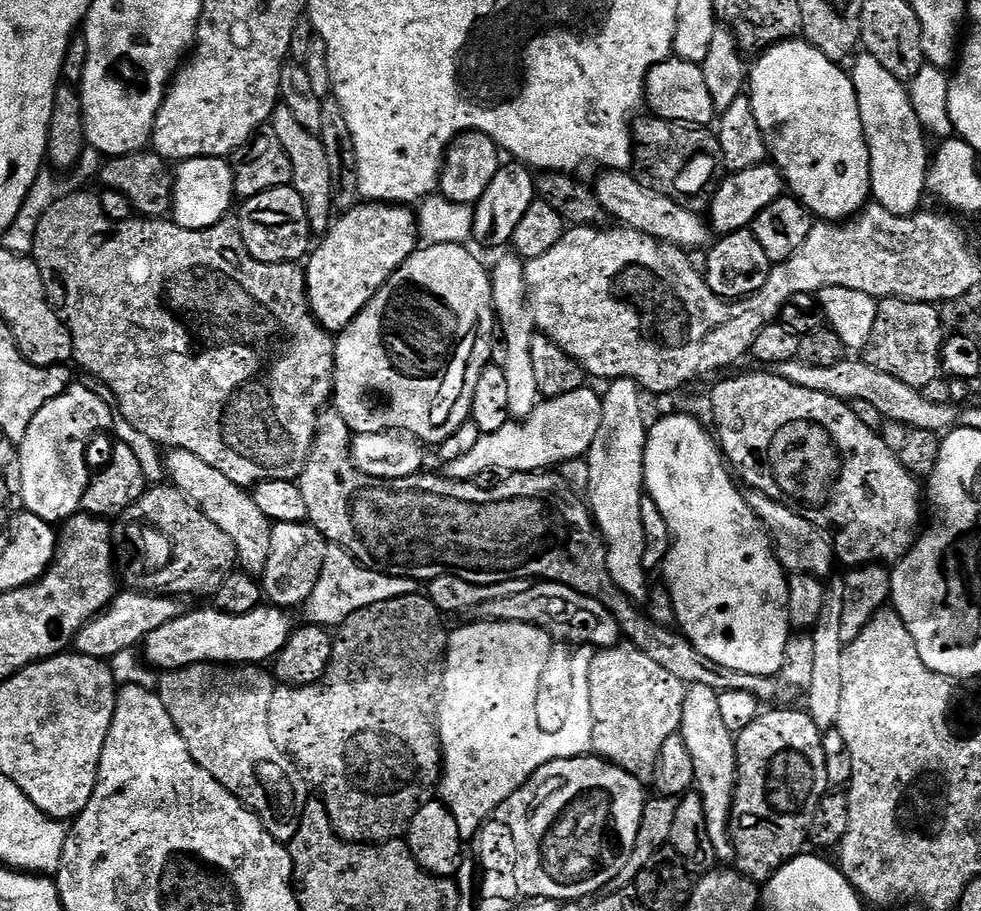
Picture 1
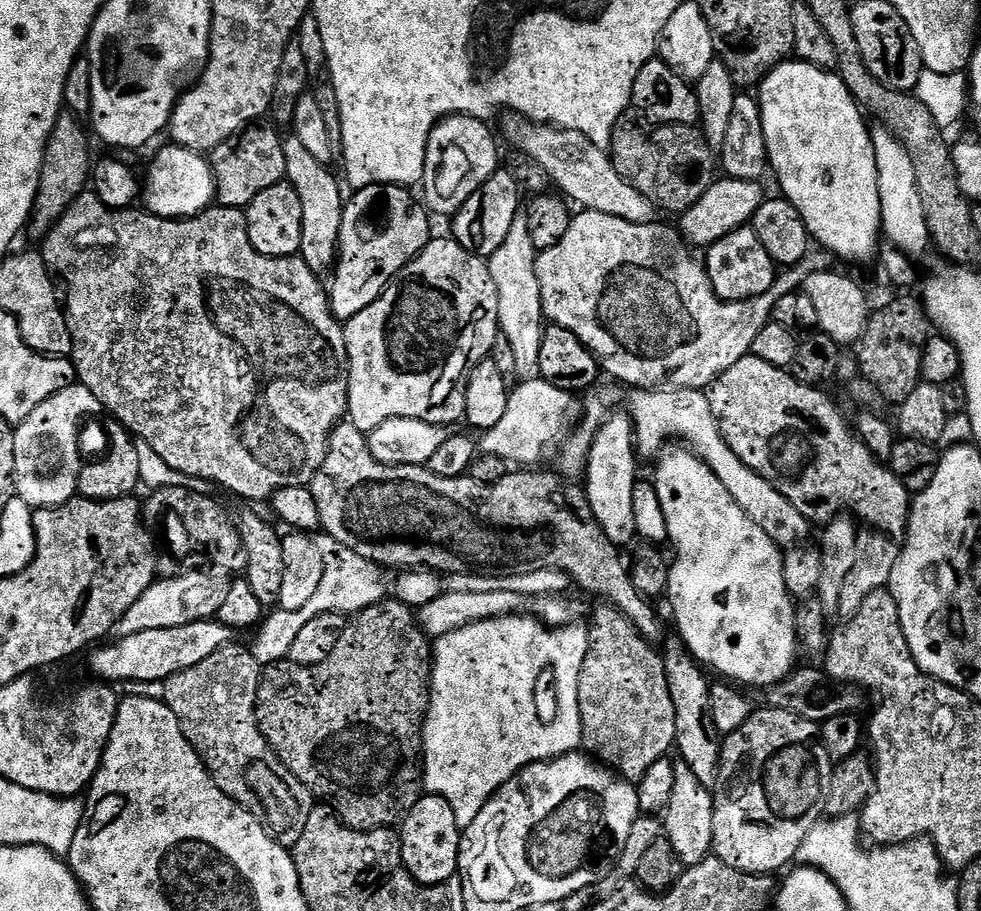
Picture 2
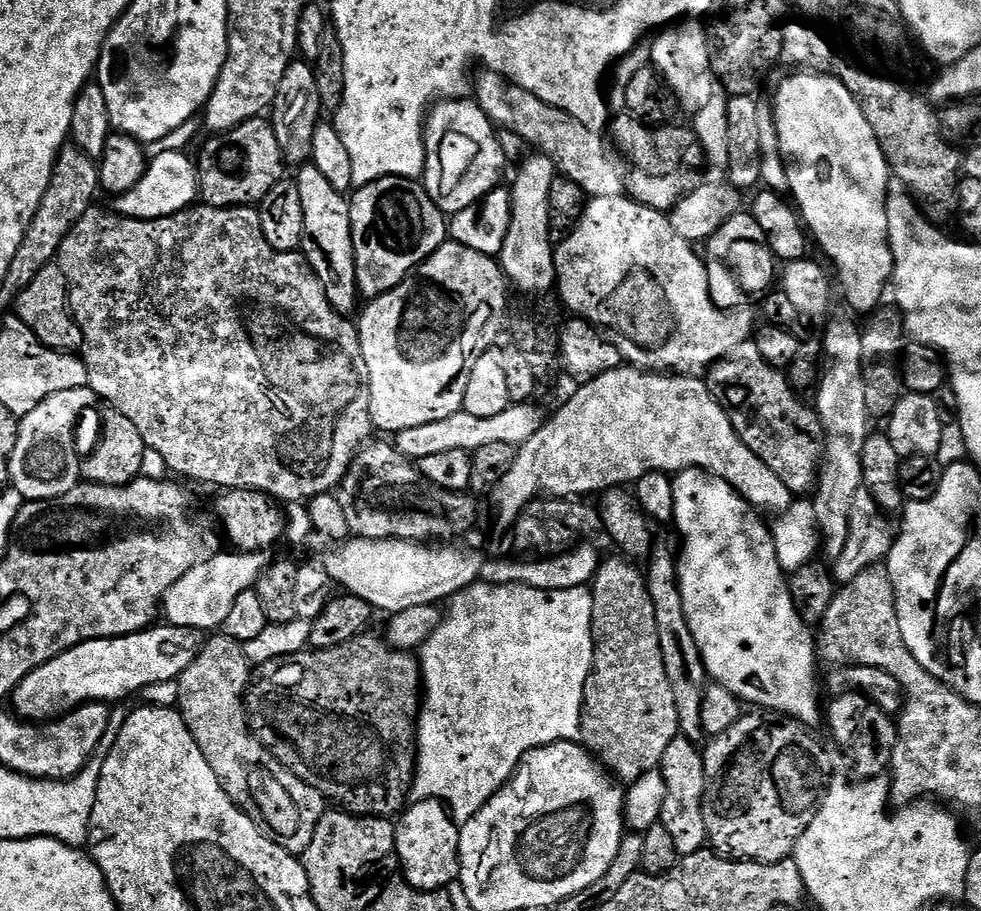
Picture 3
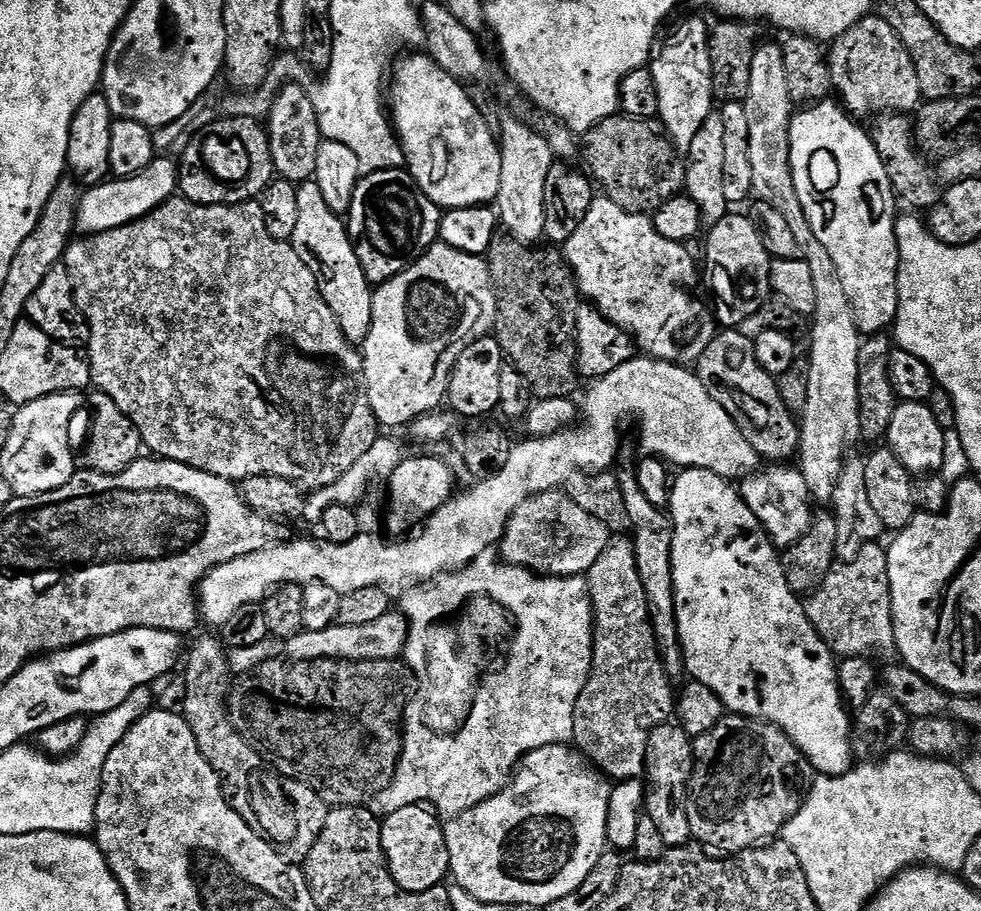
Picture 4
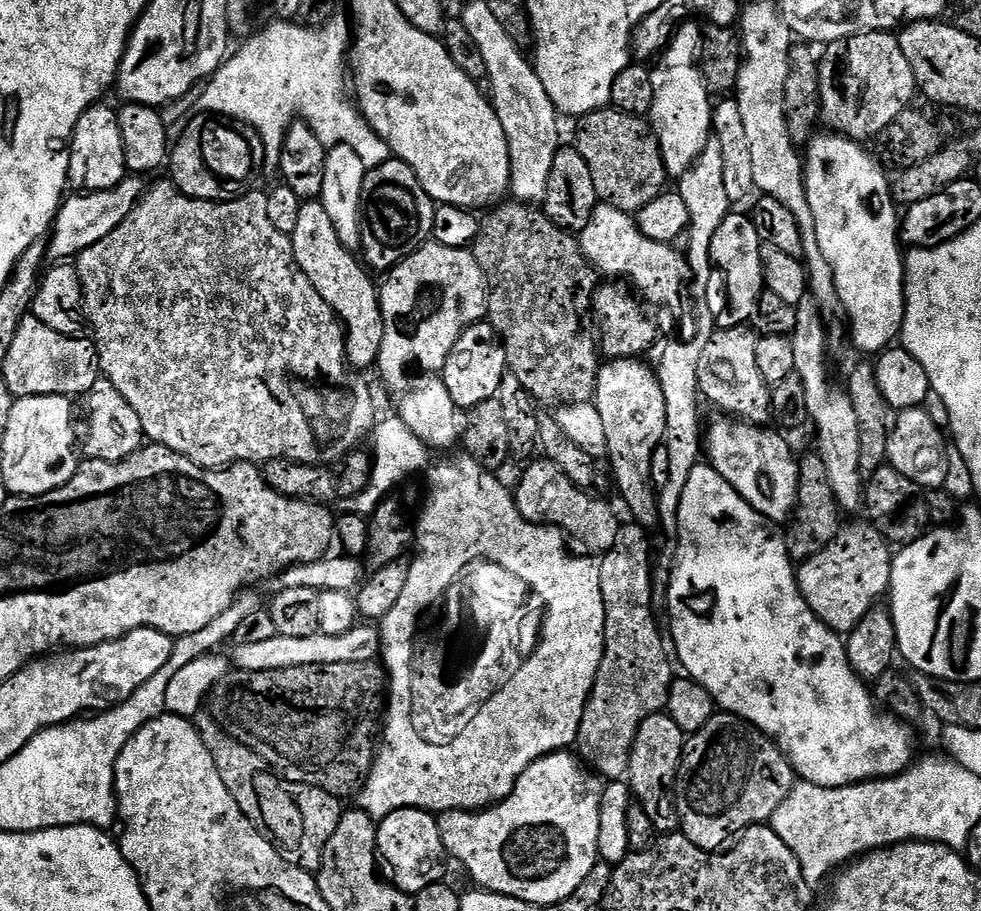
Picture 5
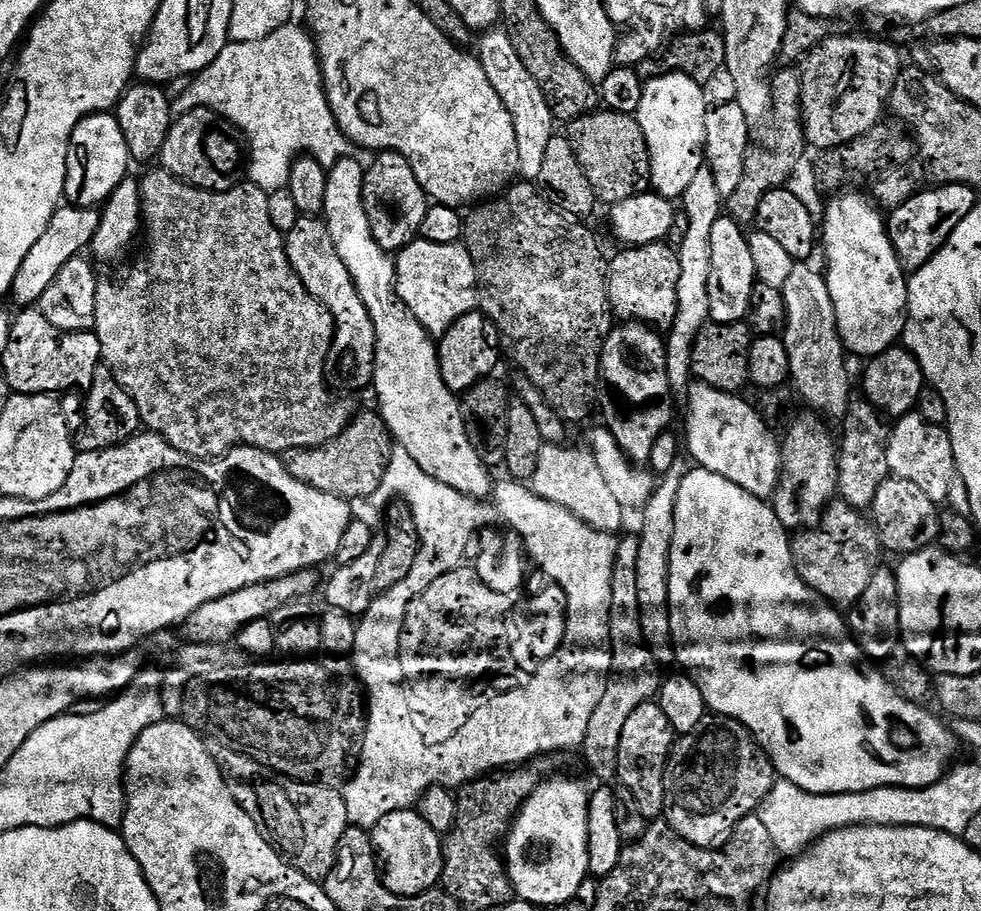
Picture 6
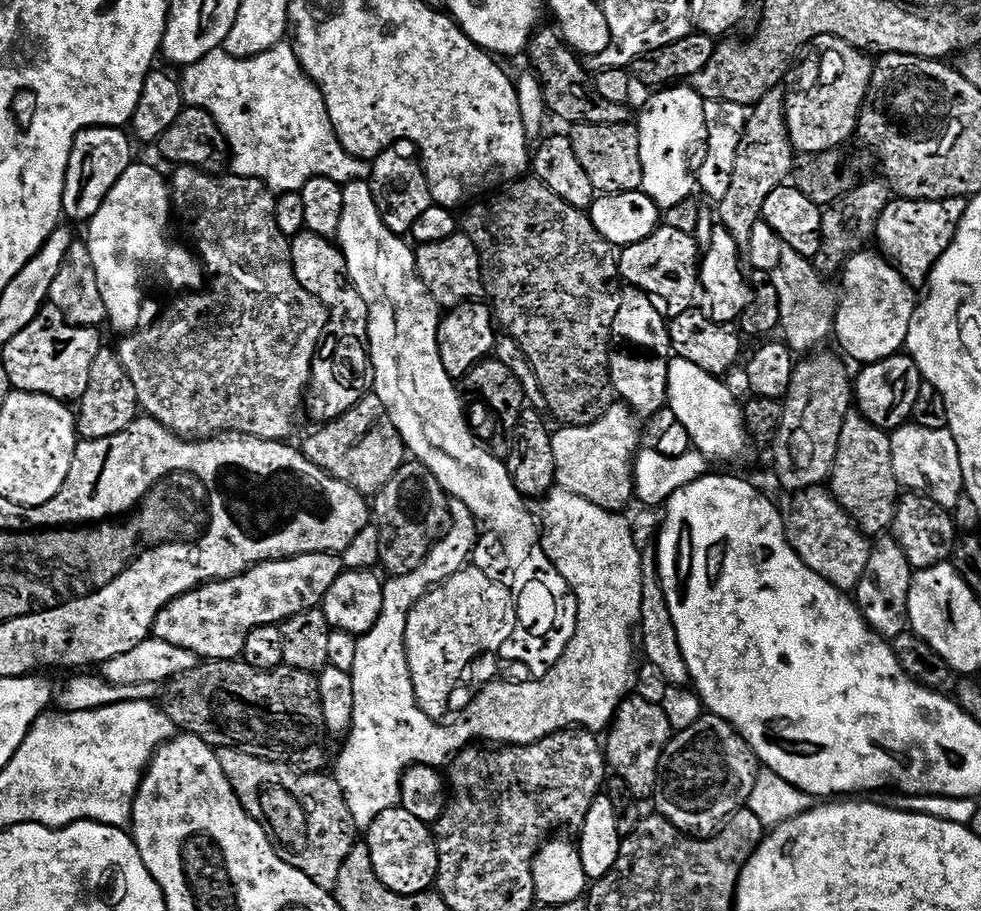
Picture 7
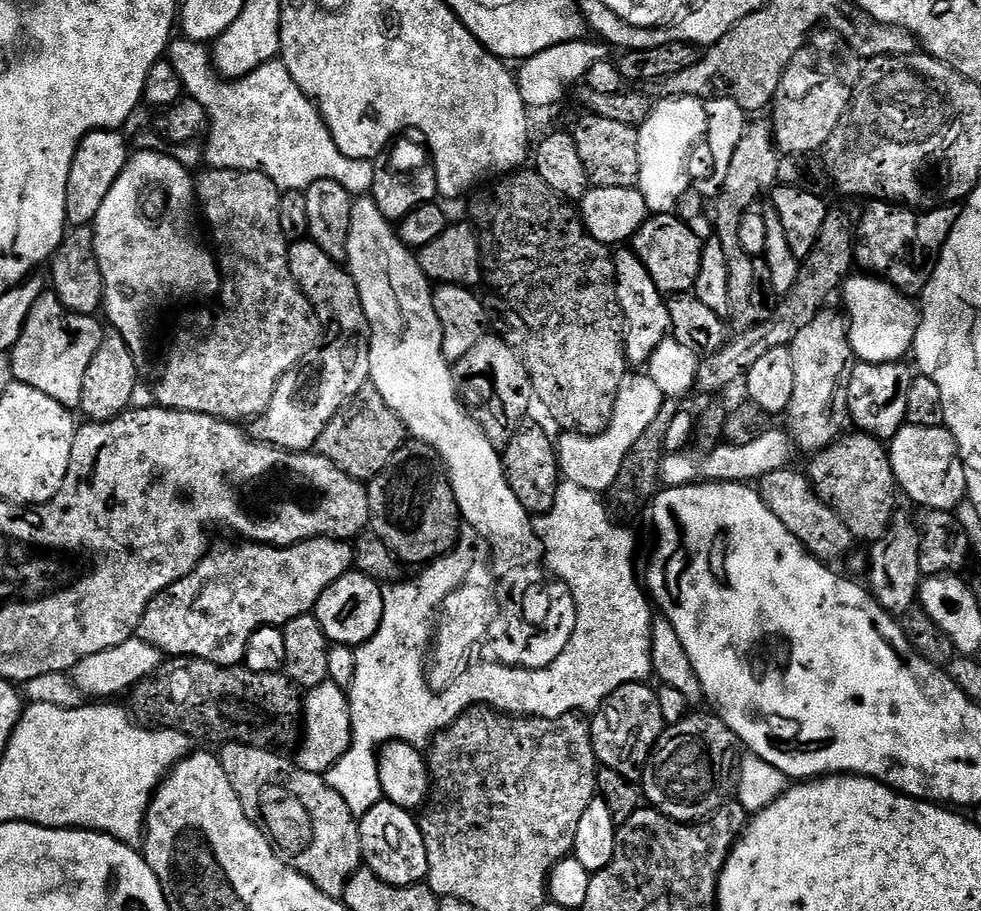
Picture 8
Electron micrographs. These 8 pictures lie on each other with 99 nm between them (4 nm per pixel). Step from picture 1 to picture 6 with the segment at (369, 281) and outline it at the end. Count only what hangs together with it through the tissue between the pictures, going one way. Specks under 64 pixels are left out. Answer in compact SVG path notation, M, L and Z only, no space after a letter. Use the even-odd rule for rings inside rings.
M382 152L377 155L375 162L365 171L362 198L366 218L370 222L370 234L374 234L374 242L378 242L384 252L399 253L400 249L419 237L422 218L426 218L430 201L418 178L414 178L410 162L406 162L400 152Z

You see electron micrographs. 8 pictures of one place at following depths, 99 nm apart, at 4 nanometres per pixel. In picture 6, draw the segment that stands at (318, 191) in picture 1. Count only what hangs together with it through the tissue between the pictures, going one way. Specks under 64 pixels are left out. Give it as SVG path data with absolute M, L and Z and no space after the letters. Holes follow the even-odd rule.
M301 215L300 220L294 222L294 230L286 234L284 249L290 266L296 271L308 293L319 304L326 306L336 324L336 333L332 336L332 345L324 360L329 385L348 394L360 392L363 388L371 389L376 378L374 322L358 294L354 278L350 278L350 270L346 270L346 262L342 262L342 258L338 258L338 250L334 250L327 224L315 216Z

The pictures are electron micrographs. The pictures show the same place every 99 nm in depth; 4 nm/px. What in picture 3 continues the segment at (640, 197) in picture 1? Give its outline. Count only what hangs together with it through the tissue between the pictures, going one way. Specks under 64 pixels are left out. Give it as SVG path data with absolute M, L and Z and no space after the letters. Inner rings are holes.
M484 70L479 74L481 76L476 80L474 103L488 115L497 129L513 131L525 145L533 144L539 155L550 158L563 179L574 182L584 191L585 197L617 195L618 178L604 162L600 144L596 141L599 139L593 133L562 110L534 98L518 85L511 84L500 73Z

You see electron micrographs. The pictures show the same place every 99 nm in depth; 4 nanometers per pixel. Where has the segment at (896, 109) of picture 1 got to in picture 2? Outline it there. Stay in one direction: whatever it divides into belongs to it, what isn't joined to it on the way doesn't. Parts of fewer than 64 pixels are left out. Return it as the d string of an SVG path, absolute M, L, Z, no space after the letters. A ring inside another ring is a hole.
M887 126L871 129L874 158L878 162L878 194L880 195L880 227L887 243L909 257L917 258L930 248L928 227L924 221L922 198L918 194L912 156L902 146L895 132Z

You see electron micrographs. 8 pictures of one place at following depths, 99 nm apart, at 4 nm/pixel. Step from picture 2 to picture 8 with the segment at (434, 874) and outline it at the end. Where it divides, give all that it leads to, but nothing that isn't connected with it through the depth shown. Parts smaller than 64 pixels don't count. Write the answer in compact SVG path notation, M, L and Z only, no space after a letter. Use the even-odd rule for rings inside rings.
M381 800L359 817L360 855L363 863L375 876L395 888L410 888L419 885L428 875L426 842L420 832L417 817L407 808L399 808L389 800Z

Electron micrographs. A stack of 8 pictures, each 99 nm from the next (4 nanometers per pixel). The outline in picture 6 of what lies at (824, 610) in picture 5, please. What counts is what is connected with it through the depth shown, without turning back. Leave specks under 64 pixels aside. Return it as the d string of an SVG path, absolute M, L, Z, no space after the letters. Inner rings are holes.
M837 498L824 509L824 516L814 528L797 531L791 537L794 566L823 600L841 609L851 609L862 598L874 570L881 567L882 549L876 526L863 511L851 508Z

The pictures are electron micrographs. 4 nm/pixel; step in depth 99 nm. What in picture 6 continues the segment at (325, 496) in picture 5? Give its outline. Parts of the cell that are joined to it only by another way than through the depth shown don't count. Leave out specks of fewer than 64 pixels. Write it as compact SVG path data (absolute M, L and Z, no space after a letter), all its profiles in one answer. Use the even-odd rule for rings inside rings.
M357 411L346 426L346 430L342 430L342 434L338 434L338 438L334 438L317 448L286 450L282 453L282 459L286 470L294 478L298 478L298 482L306 482L306 486L314 486L314 490L326 490L326 494L334 494L349 502L367 501L382 483L387 463L390 462L393 445L392 432L386 426L386 422L380 416L379 411Z

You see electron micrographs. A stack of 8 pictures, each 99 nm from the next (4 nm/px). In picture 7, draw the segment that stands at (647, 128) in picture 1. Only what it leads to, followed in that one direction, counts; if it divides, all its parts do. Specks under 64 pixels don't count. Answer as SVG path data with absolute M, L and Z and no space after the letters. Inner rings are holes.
M573 124L570 128L574 154L582 162L594 190L598 194L613 196L619 192L639 192L642 182L642 150L640 149L640 129L631 124Z

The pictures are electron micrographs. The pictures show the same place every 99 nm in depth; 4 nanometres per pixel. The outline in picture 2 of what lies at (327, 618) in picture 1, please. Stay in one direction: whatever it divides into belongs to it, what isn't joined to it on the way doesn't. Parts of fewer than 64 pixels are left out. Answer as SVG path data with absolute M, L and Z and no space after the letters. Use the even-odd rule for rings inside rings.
M325 532L317 533L313 540L323 554L325 566L320 585L310 601L301 610L284 611L278 608L264 618L255 633L257 636L254 644L250 646L255 660L261 667L265 668L287 659L295 636L311 619L318 618L319 615L324 613L353 616L361 612L362 609L369 608L370 605L379 603L383 599L381 576L383 573L377 565L369 563L368 560L354 553L354 550L350 550Z

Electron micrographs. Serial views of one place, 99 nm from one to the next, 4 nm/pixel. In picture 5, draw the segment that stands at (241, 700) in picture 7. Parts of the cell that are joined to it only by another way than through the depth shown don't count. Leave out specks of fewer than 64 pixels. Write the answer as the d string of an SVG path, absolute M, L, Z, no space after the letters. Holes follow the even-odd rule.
M338 662L330 666L294 666L265 672L232 670L213 686L206 699L216 725L242 742L277 776L309 784L337 798L359 793L376 760L382 740L388 678L376 662Z

